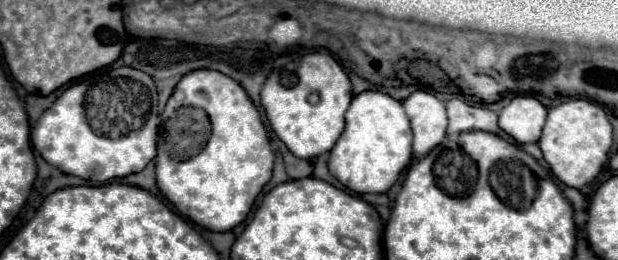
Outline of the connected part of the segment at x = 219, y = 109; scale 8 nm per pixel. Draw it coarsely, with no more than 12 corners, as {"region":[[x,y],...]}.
{"region":[[210,69],[162,111],[156,181],[234,229],[270,181],[260,113]]}

